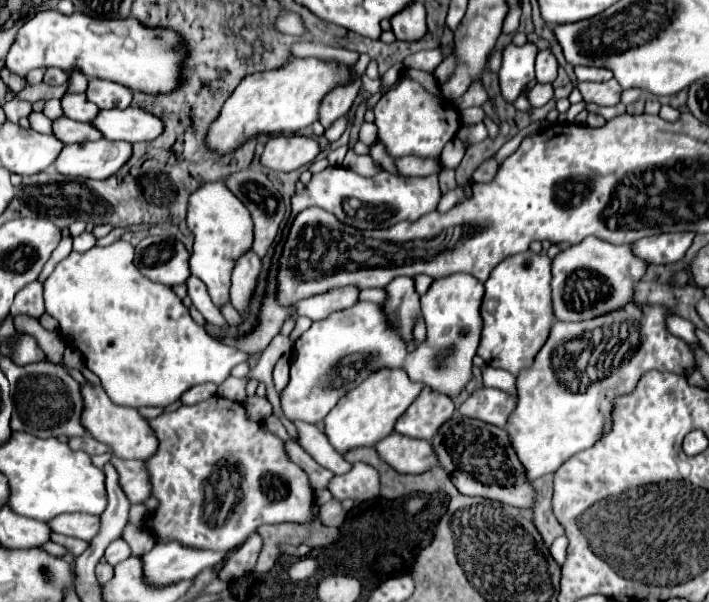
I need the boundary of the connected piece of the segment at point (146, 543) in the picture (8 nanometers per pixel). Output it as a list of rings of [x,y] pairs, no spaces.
[[[132,524],[126,526],[122,538],[130,544],[130,550],[132,550],[132,556],[142,556],[146,550],[150,550],[154,546],[152,538],[150,538],[150,532],[148,530],[140,530]]]

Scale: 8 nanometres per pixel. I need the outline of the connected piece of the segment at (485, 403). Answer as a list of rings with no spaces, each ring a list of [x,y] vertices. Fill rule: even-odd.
[[[480,388],[468,396],[468,400],[458,408],[458,412],[462,416],[480,418],[482,422],[504,428],[508,416],[516,408],[516,402],[516,396],[510,396],[508,392],[502,392],[498,388]]]

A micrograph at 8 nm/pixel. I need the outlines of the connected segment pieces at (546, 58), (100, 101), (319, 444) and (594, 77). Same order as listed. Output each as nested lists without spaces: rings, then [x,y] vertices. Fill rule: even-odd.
[[[540,50],[536,56],[536,80],[538,82],[554,82],[556,80],[558,62],[550,50]]]
[[[90,78],[86,96],[90,102],[94,102],[100,110],[102,108],[128,108],[132,102],[132,90],[100,78]]]
[[[296,422],[296,428],[300,432],[300,444],[322,466],[326,466],[334,474],[346,474],[350,470],[350,464],[332,448],[332,444],[328,442],[328,438],[314,424],[300,424],[300,422]]]
[[[576,66],[576,76],[578,80],[588,80],[588,82],[606,82],[612,78],[610,70],[606,68],[590,68],[590,66]]]

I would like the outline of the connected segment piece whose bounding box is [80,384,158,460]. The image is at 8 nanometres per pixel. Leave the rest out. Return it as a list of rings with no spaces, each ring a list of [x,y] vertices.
[[[80,384],[80,394],[84,400],[82,426],[98,442],[108,444],[112,448],[114,456],[118,456],[122,460],[146,460],[146,458],[150,458],[150,454],[154,454],[154,450],[158,448],[158,440],[154,438],[154,430],[150,430],[148,420],[144,420],[134,408],[114,404],[100,384],[98,386]]]

